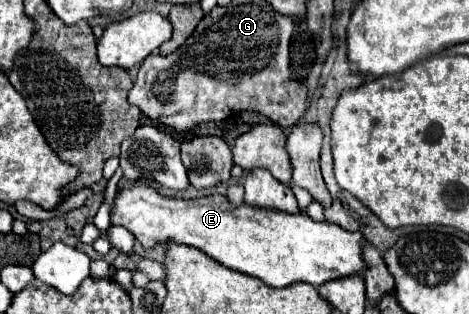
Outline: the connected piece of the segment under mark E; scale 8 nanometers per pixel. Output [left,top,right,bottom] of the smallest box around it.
[111,184,365,288]

